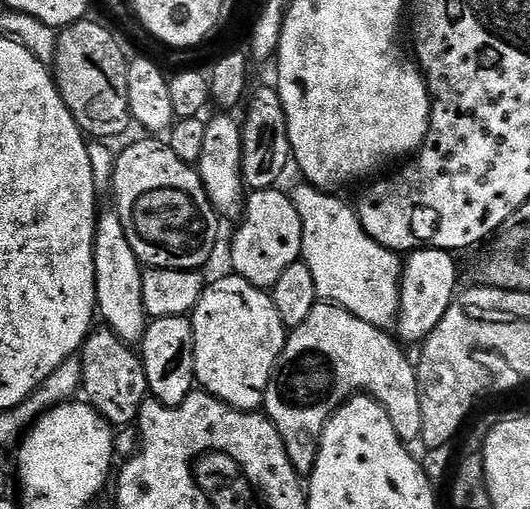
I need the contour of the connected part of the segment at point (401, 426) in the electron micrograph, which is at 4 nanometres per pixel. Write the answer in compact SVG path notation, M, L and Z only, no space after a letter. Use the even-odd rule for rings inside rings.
M318 302L311 310L311 314L307 314L307 322L303 322L286 335L285 349L281 352L277 370L269 380L265 391L263 412L279 430L287 454L293 463L293 469L297 473L312 473L313 463L317 460L317 445L321 443L321 435L327 422L354 394L364 394L379 401L387 410L395 426L395 434L399 434L402 442L420 441L423 413L420 409L417 370L414 361L409 361L405 357L404 350L400 348L402 345L389 335L386 329L371 326L371 322L363 322L363 318L355 318L355 314L343 310L338 304L328 302Z

